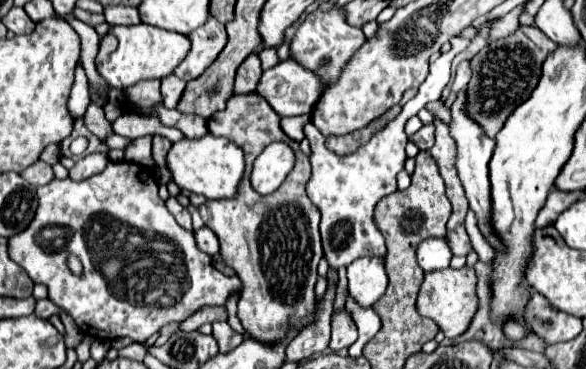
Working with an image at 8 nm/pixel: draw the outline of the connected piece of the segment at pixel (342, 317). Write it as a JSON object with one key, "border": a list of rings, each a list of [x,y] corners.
{"border":[[[347,310],[333,312],[331,316],[331,342],[329,348],[333,352],[339,352],[343,348],[349,348],[357,340],[357,326]]]}

